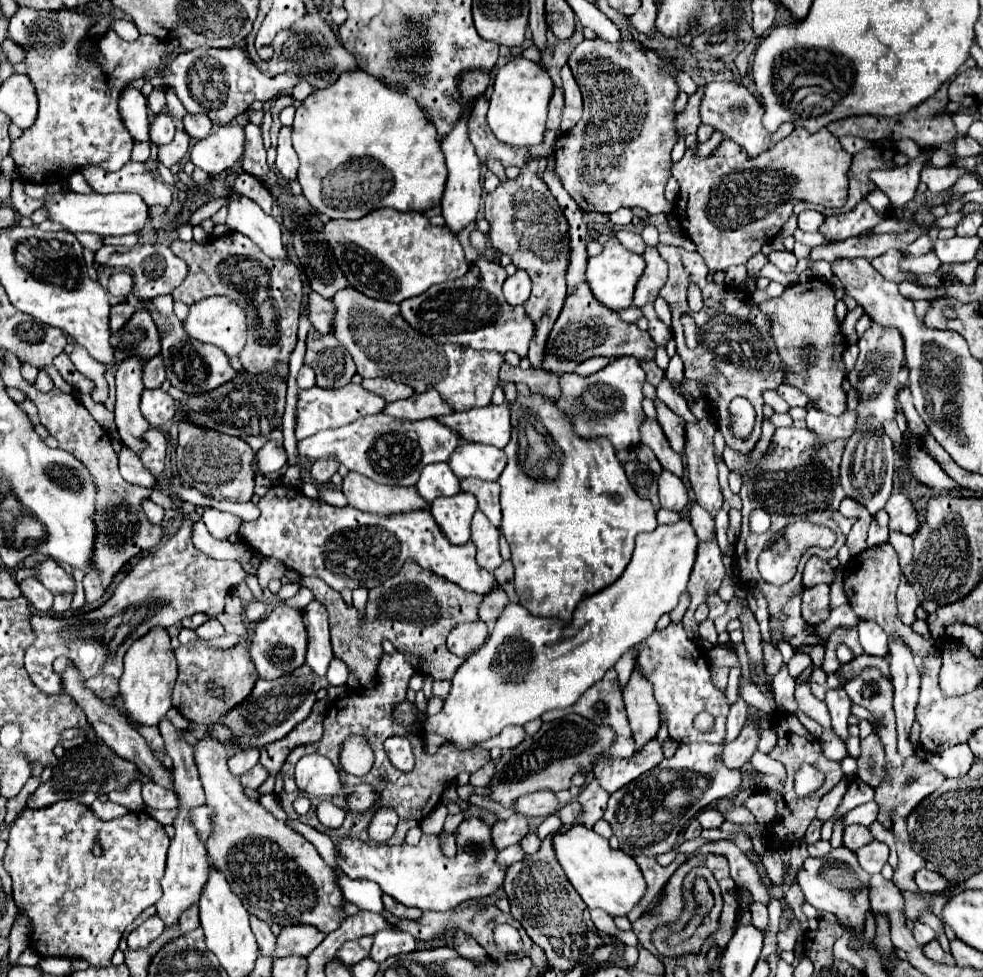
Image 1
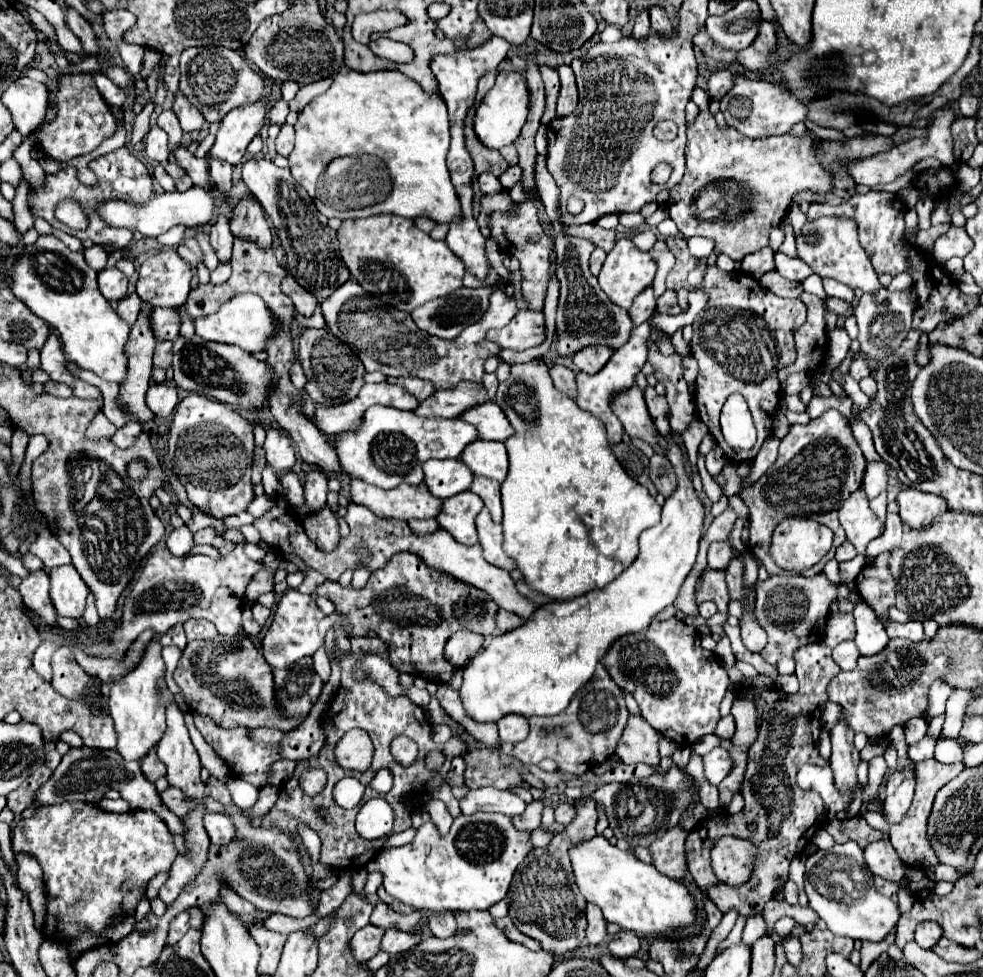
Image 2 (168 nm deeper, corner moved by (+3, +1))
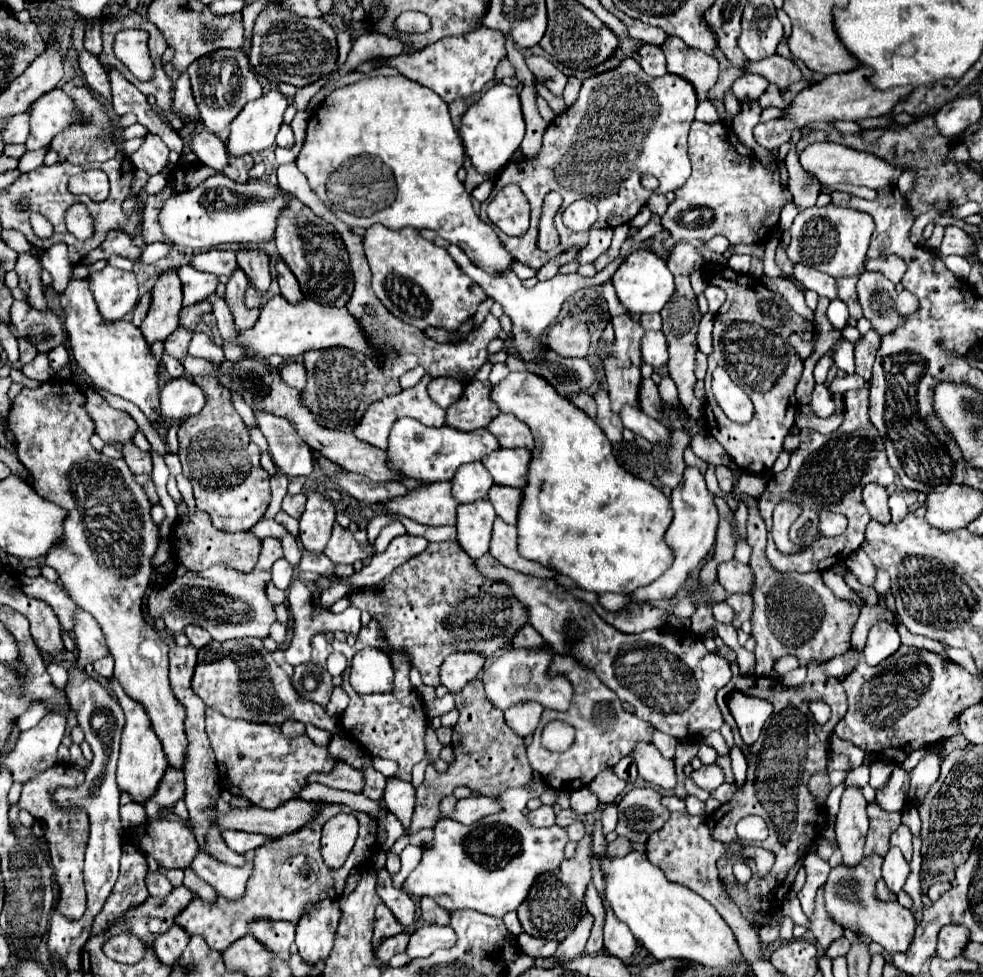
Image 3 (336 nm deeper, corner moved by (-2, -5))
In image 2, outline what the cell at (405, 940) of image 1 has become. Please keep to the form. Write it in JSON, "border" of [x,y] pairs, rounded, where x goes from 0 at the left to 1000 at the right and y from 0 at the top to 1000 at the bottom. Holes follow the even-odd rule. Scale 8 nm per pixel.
{"border":[[[393,952],[391,960],[389,960],[389,972],[395,976],[407,976],[407,974],[415,974],[417,970],[421,970],[423,966],[427,966],[427,958],[419,956],[419,954],[407,954],[407,952]]]}

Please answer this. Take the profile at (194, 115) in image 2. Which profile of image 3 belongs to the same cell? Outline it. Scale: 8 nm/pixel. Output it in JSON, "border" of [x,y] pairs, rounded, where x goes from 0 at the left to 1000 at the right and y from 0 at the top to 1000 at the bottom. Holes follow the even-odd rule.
{"border":[[[184,76],[182,82],[178,84],[176,113],[180,117],[186,117],[188,121],[192,121],[196,125],[202,125],[204,123],[202,113],[198,111],[198,102],[196,102],[196,96],[194,96],[194,86],[192,86],[192,78],[190,76]]]}

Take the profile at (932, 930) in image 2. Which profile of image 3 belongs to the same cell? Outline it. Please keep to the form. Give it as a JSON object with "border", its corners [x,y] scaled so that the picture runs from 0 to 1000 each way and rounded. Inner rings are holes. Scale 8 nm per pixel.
{"border":[[[959,948],[953,958],[953,979],[959,983],[976,979],[984,966],[984,956],[982,948]]]}

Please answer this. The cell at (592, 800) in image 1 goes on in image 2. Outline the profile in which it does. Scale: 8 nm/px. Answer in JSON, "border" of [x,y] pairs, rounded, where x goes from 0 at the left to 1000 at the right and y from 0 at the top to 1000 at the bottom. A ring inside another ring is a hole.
{"border":[[[594,817],[594,823],[588,825],[588,835],[584,837],[584,841],[578,843],[572,854],[566,854],[560,866],[545,868],[541,874],[535,876],[531,886],[527,886],[523,903],[515,917],[515,923],[519,927],[519,940],[523,942],[525,950],[537,956],[539,960],[547,962],[551,970],[562,972],[564,979],[580,979],[594,962],[596,921],[586,907],[578,870],[606,856],[606,837],[606,821],[602,817]]]}

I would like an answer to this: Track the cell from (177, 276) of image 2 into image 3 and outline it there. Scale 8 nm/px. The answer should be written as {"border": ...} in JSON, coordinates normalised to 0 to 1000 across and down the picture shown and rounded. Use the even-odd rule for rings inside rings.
{"border":[[[182,272],[178,274],[178,280],[186,291],[186,313],[196,313],[209,307],[215,299],[219,299],[223,291],[221,282],[211,278],[200,278],[194,272]]]}

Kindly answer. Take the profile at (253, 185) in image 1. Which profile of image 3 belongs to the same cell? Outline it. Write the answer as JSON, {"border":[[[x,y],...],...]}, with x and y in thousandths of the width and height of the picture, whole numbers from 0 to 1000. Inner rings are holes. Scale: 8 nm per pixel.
{"border":[[[241,256],[241,270],[266,301],[274,297],[276,272],[274,262],[268,256]]]}

